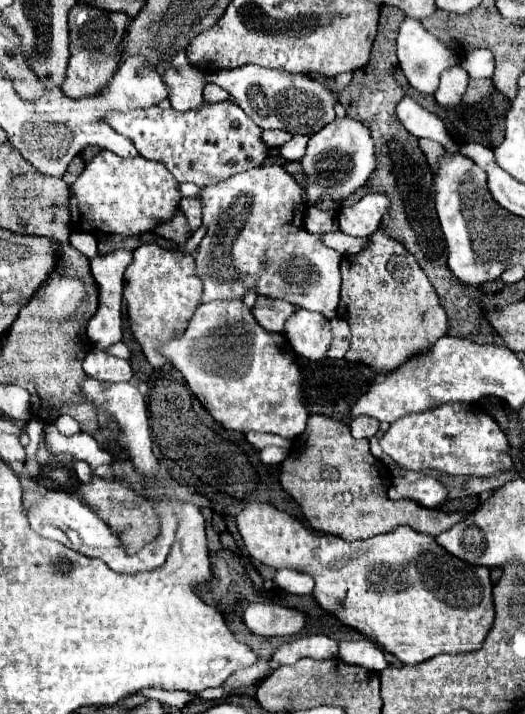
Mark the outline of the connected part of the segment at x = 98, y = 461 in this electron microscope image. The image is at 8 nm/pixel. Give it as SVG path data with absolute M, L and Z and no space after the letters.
M52 421L46 423L46 427L44 427L44 441L50 451L68 453L74 459L86 461L92 471L98 465L104 465L104 461L112 461L112 455L108 451L100 449L100 445L96 443L96 439L90 433L82 431L82 433L66 437L56 429L56 423L52 423Z

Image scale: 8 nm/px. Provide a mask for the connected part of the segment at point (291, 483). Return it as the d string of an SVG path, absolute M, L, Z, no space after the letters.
M312 415L306 431L294 439L290 455L280 467L278 479L282 489L300 503L312 529L338 535L346 541L368 539L394 531L400 525L408 525L418 533L436 537L468 515L466 511L444 513L440 509L418 507L410 501L394 503L386 499L392 475L378 459L372 457L368 439L354 439L348 425L322 415Z

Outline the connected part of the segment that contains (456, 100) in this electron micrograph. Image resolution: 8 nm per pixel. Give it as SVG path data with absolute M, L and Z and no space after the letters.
M448 67L442 77L440 77L440 85L434 93L436 101L440 105L460 105L460 99L466 91L466 83L468 83L468 73L460 67Z

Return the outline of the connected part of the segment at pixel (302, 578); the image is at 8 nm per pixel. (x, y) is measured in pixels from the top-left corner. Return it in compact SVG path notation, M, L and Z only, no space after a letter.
M289 569L276 571L272 581L277 588L295 595L310 595L314 589L314 579L310 575Z

